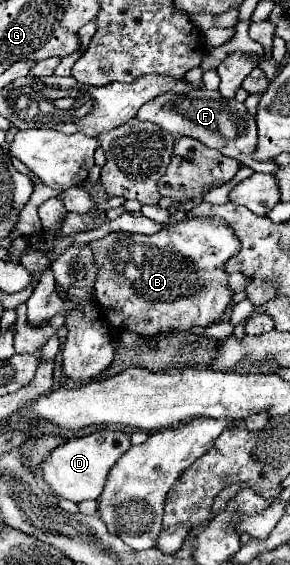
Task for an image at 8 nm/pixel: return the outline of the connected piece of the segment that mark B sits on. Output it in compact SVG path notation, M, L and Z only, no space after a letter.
M183 219L169 223L155 235L141 233L109 233L103 239L91 241L89 249L93 251L97 265L95 281L95 301L101 307L101 313L117 331L133 331L139 335L155 335L167 331L187 331L195 325L207 327L215 323L225 307L229 305L233 293L227 287L227 273L223 269L225 261L237 253L241 243L233 237L233 229L217 219Z

